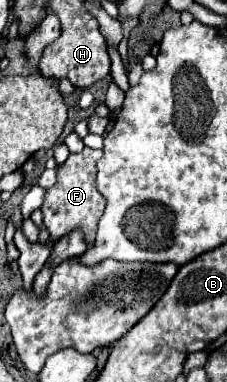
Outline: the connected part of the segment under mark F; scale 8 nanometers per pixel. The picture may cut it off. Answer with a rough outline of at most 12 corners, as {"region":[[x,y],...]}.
{"region":[[85,147],[57,167],[41,207],[53,241],[73,231],[95,245],[106,201]]}

